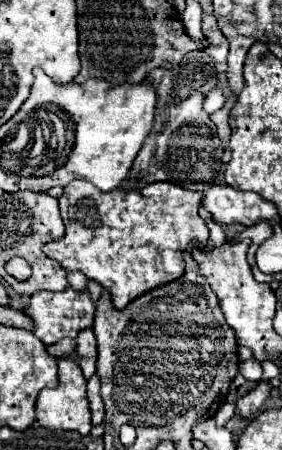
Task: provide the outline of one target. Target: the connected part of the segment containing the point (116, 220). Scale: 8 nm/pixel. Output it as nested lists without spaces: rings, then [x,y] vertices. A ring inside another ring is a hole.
[[[72,182],[64,188],[64,194],[58,200],[62,220],[66,224],[66,236],[64,240],[56,240],[54,244],[44,246],[44,254],[56,260],[66,272],[80,270],[88,280],[94,280],[102,288],[106,288],[118,310],[124,310],[144,292],[150,292],[180,278],[184,274],[182,252],[192,248],[204,248],[208,242],[210,230],[206,222],[198,216],[200,192],[188,192],[184,188],[178,188],[176,184],[156,182],[148,184],[138,192],[124,192],[120,188],[116,192],[102,192],[94,184]]]

